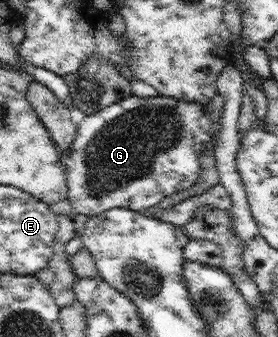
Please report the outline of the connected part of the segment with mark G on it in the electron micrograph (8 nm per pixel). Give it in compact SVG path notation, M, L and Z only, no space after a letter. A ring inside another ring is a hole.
M132 94L120 102L109 104L105 108L101 108L97 113L86 115L80 122L77 129L77 135L75 136L74 143L67 152L60 155L61 161L66 167L66 182L68 185L68 199L72 203L71 209L76 213L85 215L87 217L93 217L99 215L108 209L114 207L127 207L136 212L144 212L147 208L157 205L162 199L165 199L168 195L173 195L178 191L189 190L195 187L199 176L201 175L201 166L199 158L202 154L203 148L215 149L220 138L220 129L222 123L220 121L213 121L206 111L205 107L201 107L199 103L192 101L189 103L183 99L177 99L176 97L165 96L157 94L155 97L137 97Z

